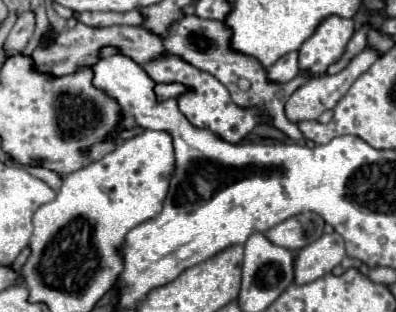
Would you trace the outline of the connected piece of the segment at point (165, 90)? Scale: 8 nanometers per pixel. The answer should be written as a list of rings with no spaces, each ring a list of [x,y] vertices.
[[[167,82],[167,84],[155,84],[155,96],[159,102],[169,98],[179,98],[181,94],[189,92],[189,88],[181,82]]]

